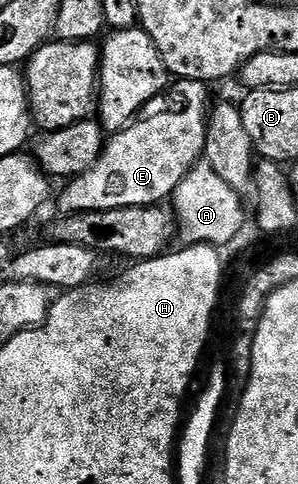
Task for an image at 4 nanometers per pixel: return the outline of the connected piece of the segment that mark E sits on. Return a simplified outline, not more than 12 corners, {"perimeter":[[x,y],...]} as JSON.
{"perimeter":[[208,86],[132,120],[64,214],[157,205],[203,157]]}

